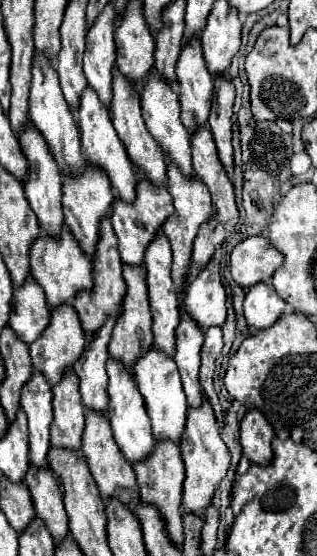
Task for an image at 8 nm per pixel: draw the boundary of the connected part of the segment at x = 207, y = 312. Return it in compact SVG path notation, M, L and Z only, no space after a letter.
M215 260L193 276L181 298L181 306L201 330L213 326L221 328L225 324L225 288L221 284L219 264L215 264Z

